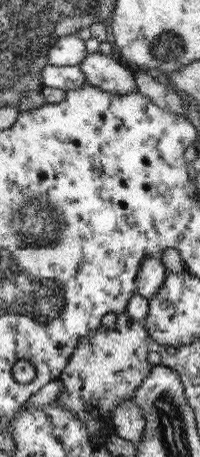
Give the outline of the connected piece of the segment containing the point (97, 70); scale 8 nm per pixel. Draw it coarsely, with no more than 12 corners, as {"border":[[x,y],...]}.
{"border":[[88,52],[79,67],[106,92],[137,91],[130,67],[113,55]]}

